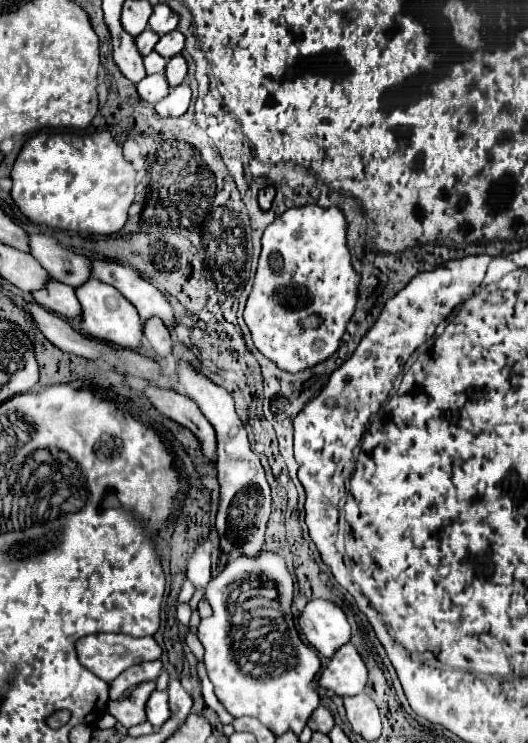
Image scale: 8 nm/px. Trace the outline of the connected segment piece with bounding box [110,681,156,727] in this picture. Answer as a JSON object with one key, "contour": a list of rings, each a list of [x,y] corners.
{"contour":[[[144,681],[140,683],[128,697],[118,699],[118,701],[110,701],[110,713],[126,727],[142,723],[144,717],[144,705],[152,693],[156,689],[154,681]]]}

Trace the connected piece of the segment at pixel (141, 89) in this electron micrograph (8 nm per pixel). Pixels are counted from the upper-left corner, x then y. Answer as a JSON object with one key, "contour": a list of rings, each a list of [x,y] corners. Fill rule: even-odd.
{"contour":[[[156,73],[156,75],[146,75],[138,85],[138,95],[148,101],[148,103],[158,103],[160,99],[164,99],[168,93],[170,93],[170,85],[168,85],[168,79],[166,75],[162,73]]]}

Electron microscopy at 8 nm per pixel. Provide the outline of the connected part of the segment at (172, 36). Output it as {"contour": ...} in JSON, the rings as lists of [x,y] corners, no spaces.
{"contour":[[[170,31],[168,35],[160,37],[160,41],[156,43],[154,49],[160,55],[164,55],[164,59],[170,59],[170,57],[178,55],[184,49],[184,41],[186,41],[186,37],[180,31]]]}

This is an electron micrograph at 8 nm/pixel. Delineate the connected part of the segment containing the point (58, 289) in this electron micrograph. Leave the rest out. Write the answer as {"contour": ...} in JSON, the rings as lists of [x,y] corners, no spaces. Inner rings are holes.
{"contour":[[[52,277],[48,279],[48,283],[42,289],[32,291],[32,297],[38,305],[42,305],[58,315],[80,317],[80,303],[76,301],[74,289],[68,287],[66,283],[52,279]]]}

